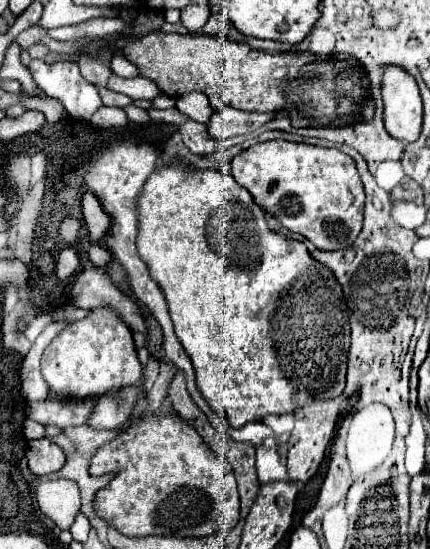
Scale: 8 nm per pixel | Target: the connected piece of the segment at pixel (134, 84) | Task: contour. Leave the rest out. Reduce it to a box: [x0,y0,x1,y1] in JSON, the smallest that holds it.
[108,75,160,99]

